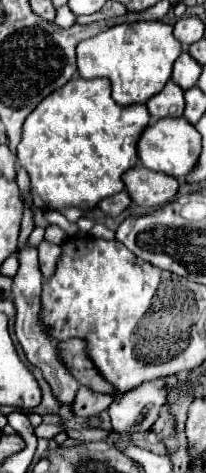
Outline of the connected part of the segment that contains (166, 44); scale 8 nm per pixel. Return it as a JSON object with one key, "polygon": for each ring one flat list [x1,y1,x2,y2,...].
{"polygon":[[118,24,90,40,82,40,76,46,76,66,80,78,108,78,112,82,112,98,118,104,146,104,146,100,158,94,172,76,172,64,180,52,180,42,174,38,170,24]]}

